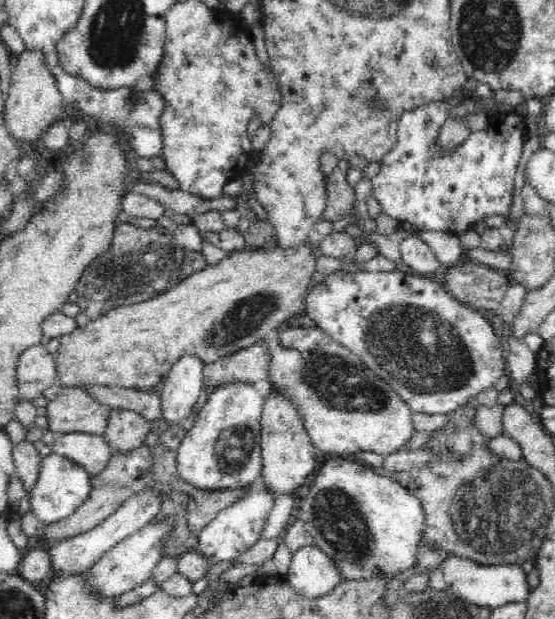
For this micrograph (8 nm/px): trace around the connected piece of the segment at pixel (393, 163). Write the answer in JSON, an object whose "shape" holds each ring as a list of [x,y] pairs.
{"shape":[[[455,95],[446,101],[430,101],[401,114],[396,142],[391,152],[381,159],[379,174],[369,179],[373,184],[372,195],[381,205],[382,213],[386,213],[401,224],[410,223],[420,231],[449,231],[457,236],[472,229],[478,220],[493,215],[501,215],[506,219],[508,227],[512,217],[510,213],[514,195],[514,177],[521,161],[523,144],[527,140],[524,116],[518,111],[503,109],[492,116],[489,130],[471,132],[453,153],[442,153],[438,148],[432,150],[433,138],[440,134],[448,112],[463,103],[463,100],[461,95]]]}

